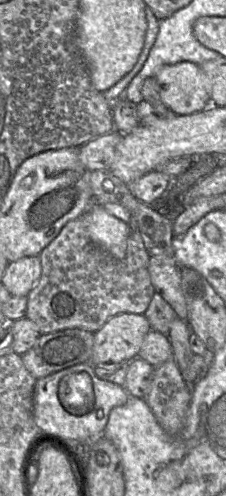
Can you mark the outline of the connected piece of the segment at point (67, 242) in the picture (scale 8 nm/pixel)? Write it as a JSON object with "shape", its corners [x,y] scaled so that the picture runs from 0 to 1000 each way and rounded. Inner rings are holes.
{"shape":[[[358,433],[305,446],[257,476],[177,508],[173,518],[181,554],[119,595],[111,639],[159,655],[181,673],[310,661],[350,661],[420,671],[509,635],[535,631],[637,633],[686,591],[655,546],[664,514],[611,464],[580,464],[562,486],[558,514],[544,522],[518,522],[403,484]]]}

